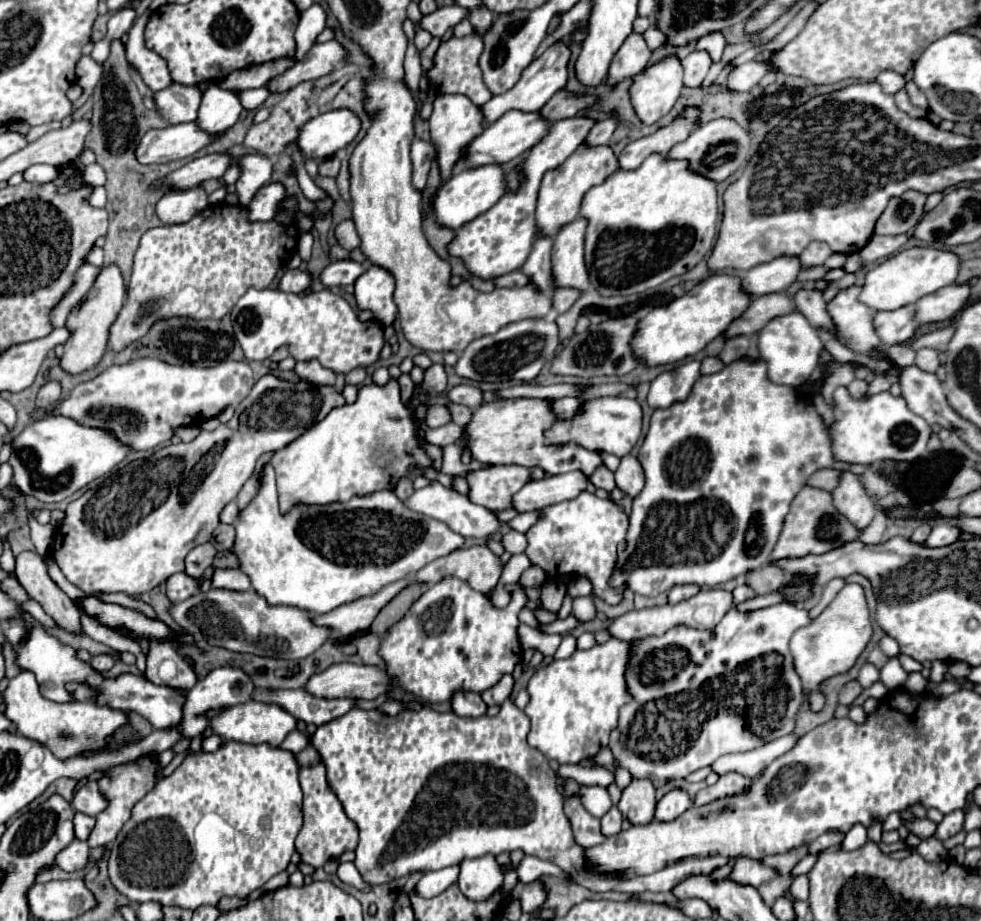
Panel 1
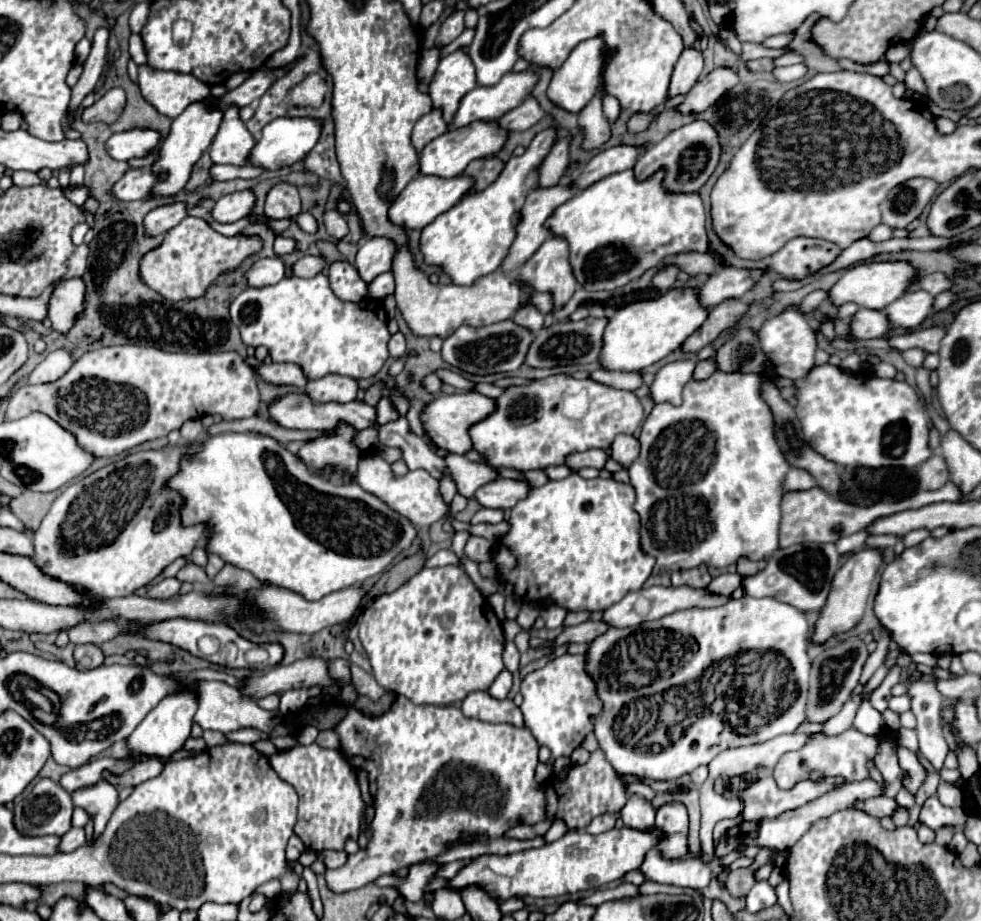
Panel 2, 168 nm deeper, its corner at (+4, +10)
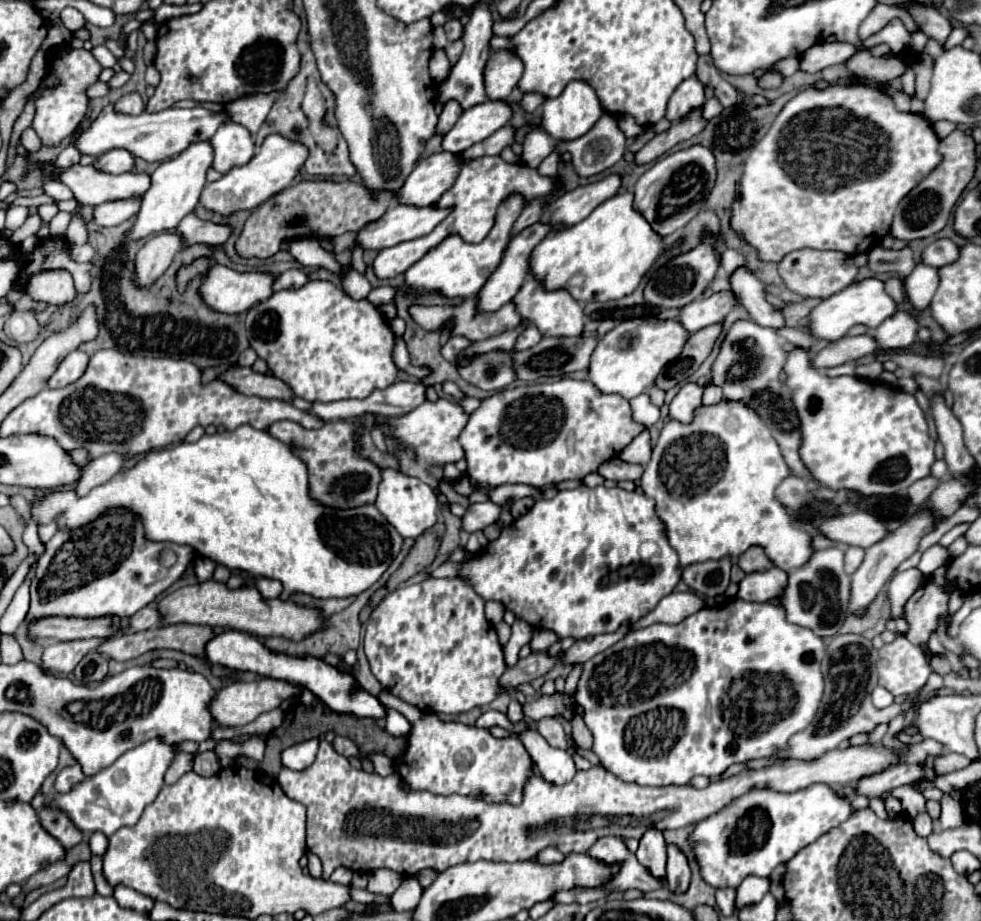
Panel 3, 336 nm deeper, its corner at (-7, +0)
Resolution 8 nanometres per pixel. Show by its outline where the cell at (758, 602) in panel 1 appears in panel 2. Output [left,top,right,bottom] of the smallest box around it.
[603,586,733,628]

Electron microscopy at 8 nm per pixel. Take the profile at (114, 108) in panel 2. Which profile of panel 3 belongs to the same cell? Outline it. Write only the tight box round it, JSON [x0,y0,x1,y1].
[116,94,146,114]

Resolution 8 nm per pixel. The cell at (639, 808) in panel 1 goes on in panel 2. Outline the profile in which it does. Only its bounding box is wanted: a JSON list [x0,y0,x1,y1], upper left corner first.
[621,794,655,830]

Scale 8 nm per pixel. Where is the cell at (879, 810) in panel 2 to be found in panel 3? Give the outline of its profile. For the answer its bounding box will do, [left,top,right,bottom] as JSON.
[690,784,854,888]

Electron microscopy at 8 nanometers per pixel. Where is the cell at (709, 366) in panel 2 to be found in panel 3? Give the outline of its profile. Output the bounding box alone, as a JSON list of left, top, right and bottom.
[704,384,722,406]

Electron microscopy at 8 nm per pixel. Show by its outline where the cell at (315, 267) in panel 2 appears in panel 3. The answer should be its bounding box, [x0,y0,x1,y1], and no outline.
[272,270,308,292]

